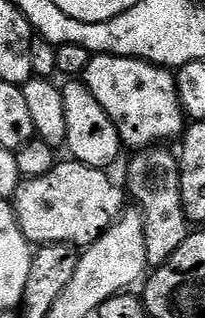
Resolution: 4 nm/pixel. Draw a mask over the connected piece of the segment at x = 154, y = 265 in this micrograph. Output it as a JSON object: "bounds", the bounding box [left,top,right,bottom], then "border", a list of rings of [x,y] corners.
{"bounds":[126,147,189,270],"border":[[[167,147],[141,149],[127,165],[126,188],[136,197],[138,208],[143,214],[143,246],[145,259],[152,270],[160,269],[164,263],[185,243],[189,222],[181,203],[181,179],[179,158]]]}

